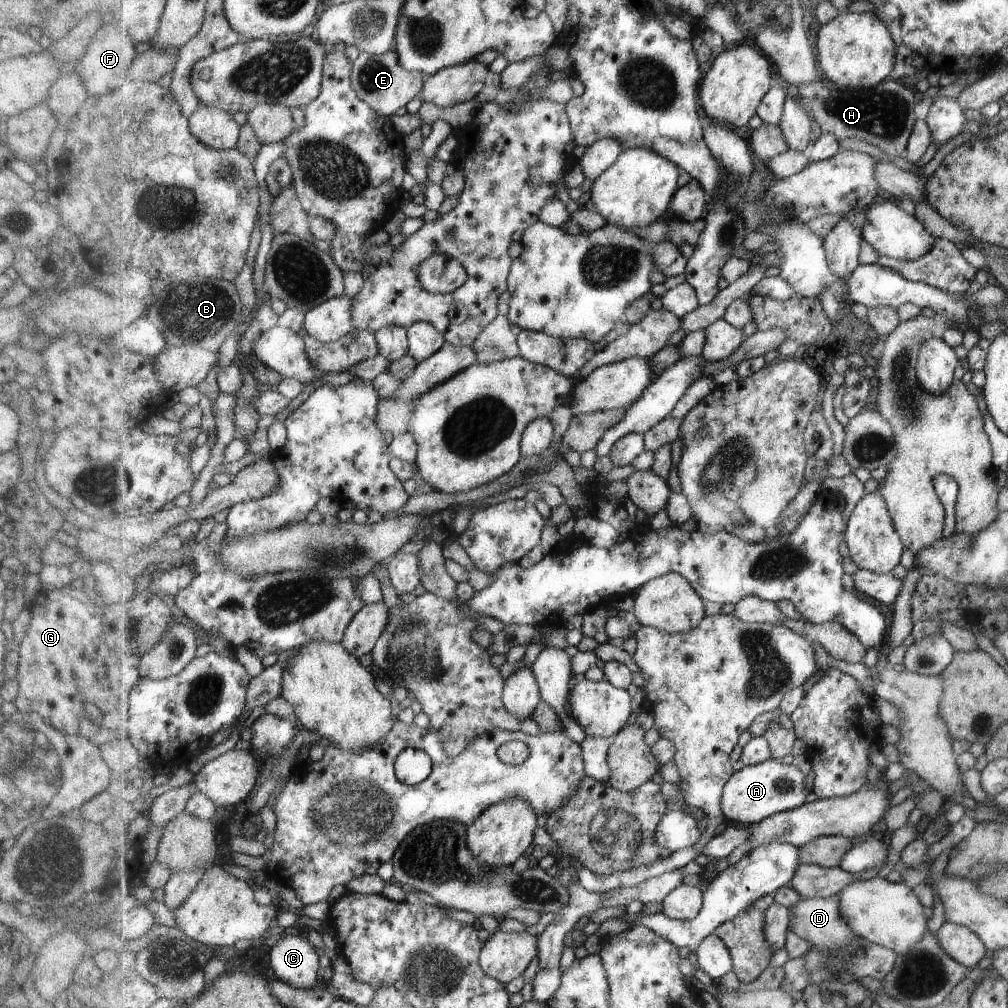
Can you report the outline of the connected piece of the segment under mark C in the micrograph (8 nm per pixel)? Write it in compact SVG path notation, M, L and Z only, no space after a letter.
M282 930L281 933L281 938L269 954L269 964L277 979L304 990L318 987L321 982L321 956L315 946L299 935Z

